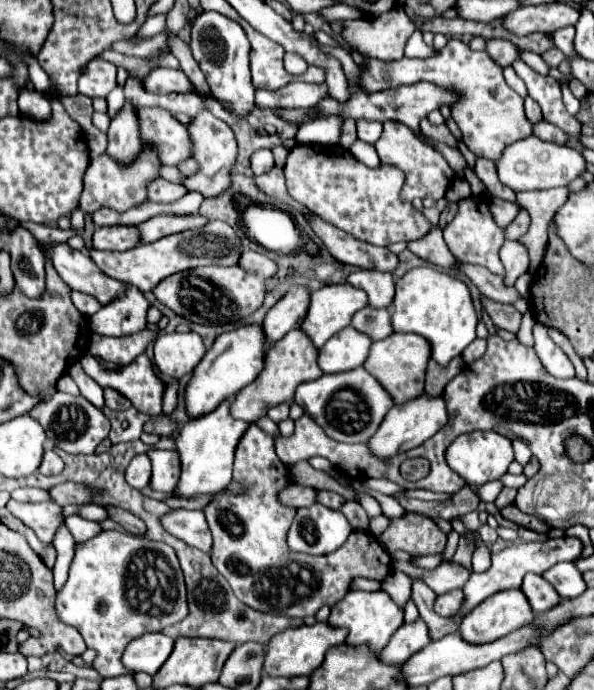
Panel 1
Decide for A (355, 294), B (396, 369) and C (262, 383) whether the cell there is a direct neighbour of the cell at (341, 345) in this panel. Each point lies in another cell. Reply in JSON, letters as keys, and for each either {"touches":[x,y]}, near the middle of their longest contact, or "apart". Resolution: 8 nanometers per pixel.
{"A":{"touches":[334,335]},"B":{"touches":[368,353]},"C":{"touches":[318,363]}}

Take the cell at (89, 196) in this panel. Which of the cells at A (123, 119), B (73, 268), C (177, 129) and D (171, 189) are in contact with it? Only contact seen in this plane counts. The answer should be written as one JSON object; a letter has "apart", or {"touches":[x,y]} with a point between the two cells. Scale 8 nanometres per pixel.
{"A":{"touches":[122,163]},"B":"apart","C":{"touches":[155,153]},"D":{"touches":[146,186]}}

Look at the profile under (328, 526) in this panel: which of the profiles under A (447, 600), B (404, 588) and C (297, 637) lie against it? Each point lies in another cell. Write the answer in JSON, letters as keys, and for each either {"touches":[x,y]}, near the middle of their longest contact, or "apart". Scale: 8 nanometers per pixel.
{"A":"apart","B":"apart","C":"apart"}

